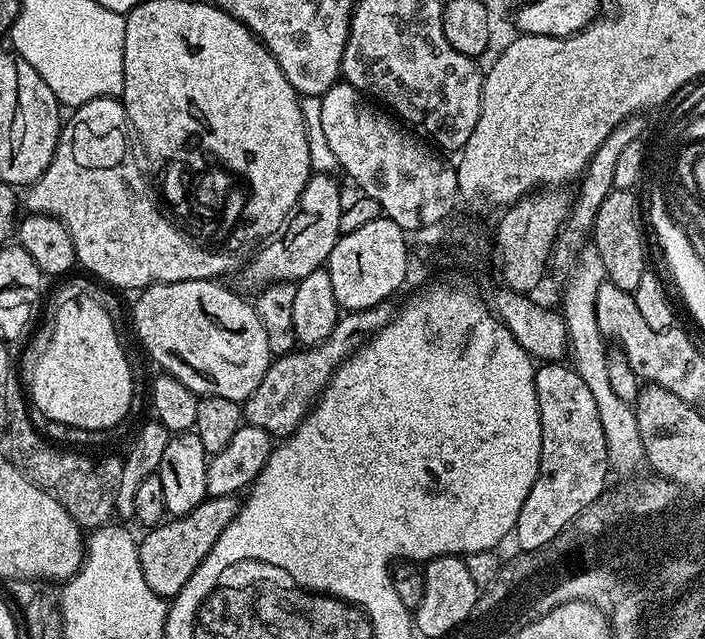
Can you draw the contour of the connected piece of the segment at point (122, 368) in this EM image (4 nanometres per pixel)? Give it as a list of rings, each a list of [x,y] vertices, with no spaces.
[[[76,296],[57,306],[52,337],[47,337],[39,355],[32,368],[32,400],[46,419],[84,432],[104,432],[127,418],[132,408],[132,368],[111,314],[94,297]]]

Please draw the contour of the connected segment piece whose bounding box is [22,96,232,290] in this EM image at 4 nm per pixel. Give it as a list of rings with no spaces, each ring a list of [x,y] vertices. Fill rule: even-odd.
[[[103,96],[102,98],[94,98],[90,102],[86,102],[81,106],[81,108],[75,109],[71,113],[72,117],[65,119],[63,121],[61,130],[60,130],[60,141],[58,142],[58,146],[56,147],[56,153],[54,154],[54,158],[50,162],[50,166],[46,166],[46,170],[43,172],[43,174],[38,177],[38,179],[30,185],[30,187],[27,189],[28,192],[28,197],[25,198],[23,197],[22,204],[24,207],[24,204],[26,207],[28,207],[27,211],[32,214],[43,214],[46,216],[52,216],[55,220],[61,220],[61,222],[66,226],[66,230],[70,234],[70,238],[74,242],[74,250],[76,251],[76,262],[77,265],[82,269],[83,267],[85,268],[86,271],[88,272],[93,272],[94,275],[97,276],[98,279],[100,280],[105,280],[106,283],[108,284],[113,284],[114,287],[116,288],[136,288],[135,290],[143,290],[148,287],[149,284],[165,284],[166,282],[182,282],[183,280],[216,280],[217,278],[223,277],[220,276],[223,274],[223,272],[228,272],[232,268],[232,260],[230,257],[227,256],[226,253],[224,253],[224,250],[209,250],[205,245],[199,243],[199,242],[193,242],[161,209],[158,207],[157,201],[154,199],[152,201],[152,196],[150,193],[147,192],[146,189],[144,189],[144,176],[142,173],[140,173],[140,164],[138,161],[136,161],[136,156],[134,153],[132,153],[132,144],[134,148],[134,140],[133,137],[130,135],[130,125],[128,123],[128,115],[126,114],[126,110],[124,109],[123,103],[117,97],[115,96]]]

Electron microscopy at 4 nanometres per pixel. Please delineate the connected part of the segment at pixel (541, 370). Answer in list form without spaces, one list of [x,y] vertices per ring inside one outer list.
[[[564,362],[541,363],[536,369],[536,397],[542,426],[542,458],[538,478],[534,486],[530,486],[530,494],[526,494],[526,502],[522,502],[522,511],[518,514],[514,541],[520,552],[536,551],[546,546],[563,529],[564,520],[572,518],[573,512],[586,509],[606,491],[610,477],[606,434],[602,434],[598,405],[594,403],[594,394],[590,394],[590,386],[582,382],[575,368]]]

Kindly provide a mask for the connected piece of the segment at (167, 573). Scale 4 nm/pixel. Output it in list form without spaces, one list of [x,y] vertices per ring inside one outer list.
[[[208,496],[198,507],[190,510],[190,514],[165,519],[163,522],[149,527],[148,532],[139,541],[140,565],[142,578],[146,578],[146,586],[154,590],[154,594],[171,598],[177,596],[186,586],[190,574],[198,570],[202,558],[214,550],[214,542],[218,542],[218,534],[230,526],[230,522],[240,513],[241,501],[236,496]]]

